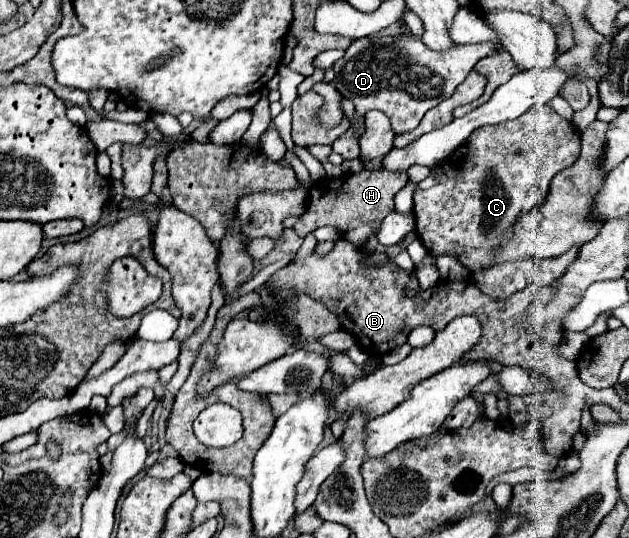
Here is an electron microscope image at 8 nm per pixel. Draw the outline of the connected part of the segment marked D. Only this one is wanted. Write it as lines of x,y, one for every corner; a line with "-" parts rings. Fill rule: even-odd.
415,35
363,37
355,39
345,57
335,63
335,87
343,97
349,97
355,103
359,119
365,119
369,111
383,111
395,133
407,133
419,125
429,109
451,97
475,63
493,51
497,51
493,43
479,43
457,45
451,53
435,53

